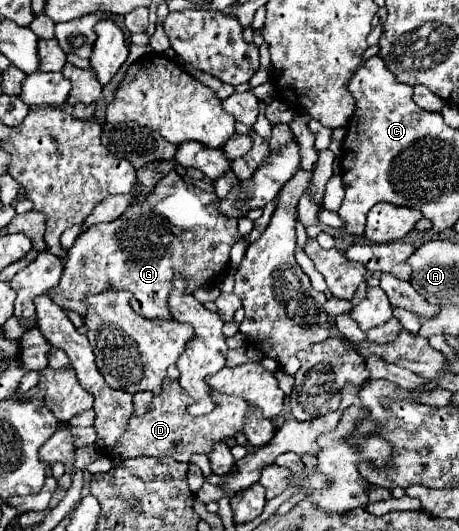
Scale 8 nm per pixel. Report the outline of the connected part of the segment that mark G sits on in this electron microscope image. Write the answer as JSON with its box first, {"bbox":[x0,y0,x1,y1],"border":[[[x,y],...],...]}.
{"bbox":[49,171,241,319],"border":[[[169,171],[163,175],[151,193],[145,195],[143,203],[133,203],[119,219],[111,223],[99,223],[83,231],[73,247],[67,251],[65,269],[61,275],[61,281],[55,289],[49,291],[49,297],[53,303],[57,303],[65,311],[75,311],[77,315],[85,317],[89,311],[89,297],[103,293],[103,291],[131,291],[131,307],[139,315],[147,319],[173,319],[169,311],[169,293],[173,289],[173,277],[179,273],[187,281],[187,293],[193,293],[195,289],[207,287],[225,273],[229,267],[229,251],[235,241],[241,239],[241,233],[237,231],[237,219],[227,217],[219,211],[219,199],[215,193],[207,193],[193,183],[183,181],[177,171]]]}

